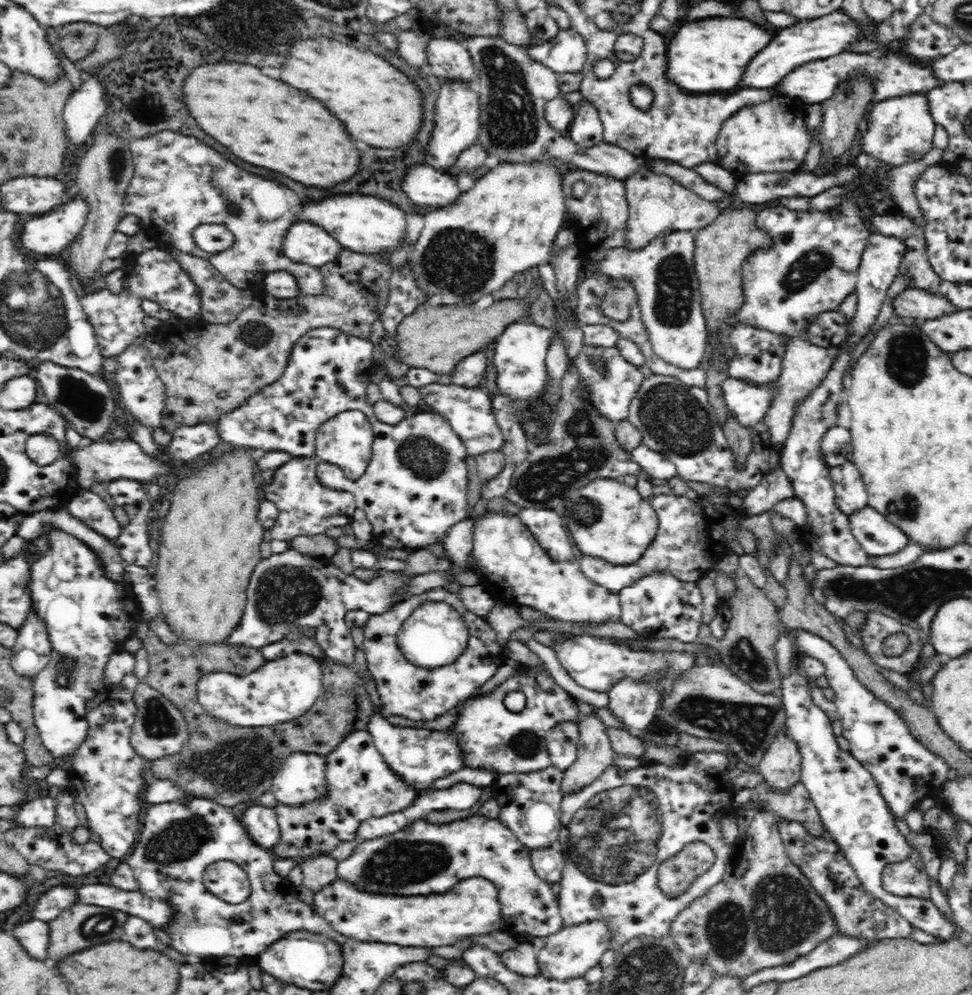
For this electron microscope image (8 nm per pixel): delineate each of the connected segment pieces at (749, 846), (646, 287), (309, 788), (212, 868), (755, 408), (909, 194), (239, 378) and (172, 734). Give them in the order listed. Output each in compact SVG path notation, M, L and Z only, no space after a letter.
M764 782L764 784L760 784L760 786L753 788L751 799L752 802L748 802L748 804L744 805L744 812L735 814L736 818L740 818L740 822L737 822L739 836L733 846L731 862L726 869L725 877L722 878L722 881L718 885L712 886L712 889L708 890L703 897L698 898L697 901L694 901L688 908L680 912L680 914L671 922L670 934L674 942L677 943L677 949L681 951L683 958L685 958L684 964L688 965L694 963L694 965L705 965L708 963L710 969L712 969L713 978L722 977L722 974L729 974L730 977L744 978L745 976L750 976L750 974L754 974L754 972L762 970L763 968L772 968L794 962L799 957L805 956L814 951L822 942L831 938L837 930L837 923L834 922L834 918L832 918L829 906L826 905L826 901L814 891L808 878L802 874L798 869L798 866L792 862L792 859L790 859L789 854L787 854L787 851L783 846L781 834L779 834L778 830L778 825L780 825L781 822L793 821L802 823L803 827L806 827L807 834L809 834L811 838L822 838L827 835L822 827L817 808L814 807L812 799L810 799L808 790L806 790L806 787L804 787L801 782L798 782L788 790L782 790L781 793L780 791L776 793L774 790L768 790L768 785Z
M678 230L651 240L638 250L614 246L602 254L598 264L578 270L577 285L592 274L606 274L613 280L633 284L651 348L663 362L681 370L698 370L706 354L706 334L698 277L694 268L695 231Z
M301 751L284 757L274 775L271 792L283 806L302 807L322 802L329 788L324 754Z
M219 860L205 869L203 883L208 891L230 904L244 902L251 893L246 872L235 862Z
M728 376L722 379L721 384L727 409L746 428L766 416L775 394L778 394L777 378L766 385L756 385L756 382Z
M932 148L928 154L919 161L912 161L900 166L887 167L889 174L889 194L897 204L900 212L912 219L914 225L918 225L924 232L925 218L919 207L916 195L914 195L914 180L934 162L942 161L944 148Z
M342 249L332 262L319 267L323 274L325 289L320 295L302 295L298 297L296 310L290 308L290 314L280 316L280 308L264 306L264 300L253 300L234 322L223 324L208 324L199 320L194 326L164 327L158 335L145 335L146 350L154 364L162 362L162 382L166 391L166 410L162 414L162 428L172 434L181 426L194 426L218 420L224 413L244 406L248 398L270 386L286 372L290 364L291 350L298 340L312 329L332 327L344 334L367 340L372 334L372 326L378 322L384 312L389 294L389 278L394 272L386 253L364 254L350 249Z
M144 681L136 685L132 699L136 705L134 724L130 726L130 745L133 746L134 752L148 760L180 752L184 742L188 740L188 725L176 705Z

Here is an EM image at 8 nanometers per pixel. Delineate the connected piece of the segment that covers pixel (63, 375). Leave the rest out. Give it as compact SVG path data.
M50 362L34 365L33 374L38 386L42 388L48 405L61 413L68 425L80 433L86 442L96 441L110 428L116 412L115 390L106 378L90 375L74 368L65 368Z

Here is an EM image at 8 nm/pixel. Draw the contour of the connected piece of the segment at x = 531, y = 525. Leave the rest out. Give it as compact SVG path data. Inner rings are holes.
M542 506L522 507L518 515L551 560L566 561L573 558L575 546L565 533L561 517L553 509Z

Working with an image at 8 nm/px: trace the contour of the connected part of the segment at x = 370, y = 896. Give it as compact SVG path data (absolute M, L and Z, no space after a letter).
M483 877L463 880L446 893L418 896L368 893L336 880L314 891L310 908L347 938L400 947L454 946L463 937L478 937L502 926L498 889Z

